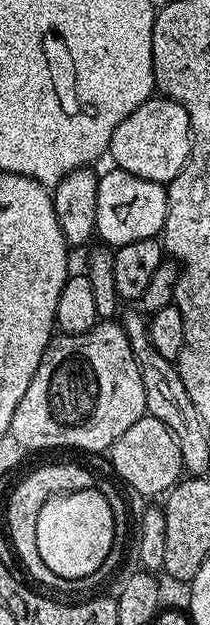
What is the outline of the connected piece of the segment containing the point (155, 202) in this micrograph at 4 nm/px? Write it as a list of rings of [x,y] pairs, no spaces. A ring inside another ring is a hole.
[[[116,166],[110,169],[110,172],[102,171],[99,176],[96,235],[102,236],[100,239],[109,246],[160,237],[167,218],[169,194],[166,185],[156,184],[147,178],[139,178],[135,174],[127,174]]]

